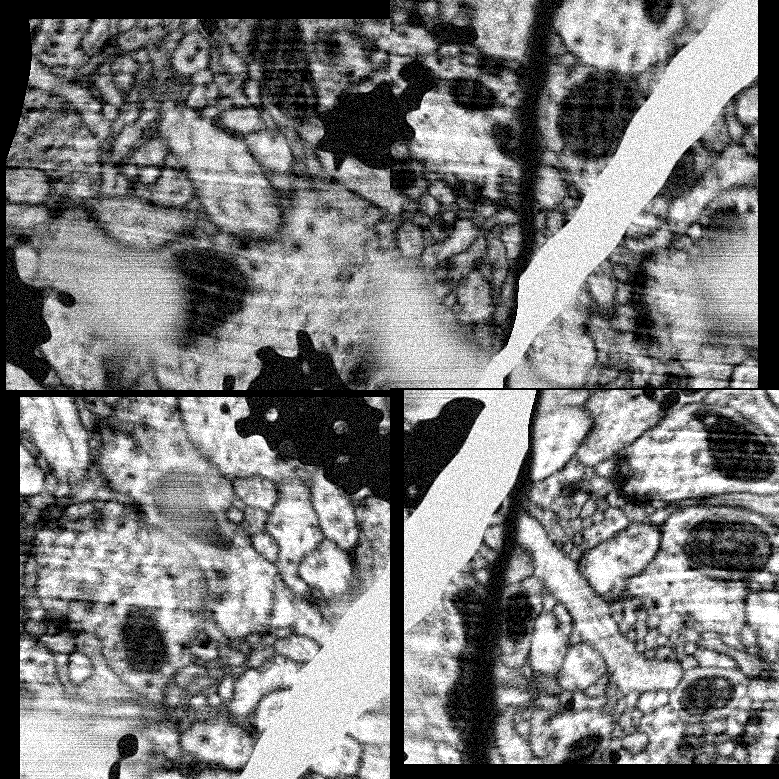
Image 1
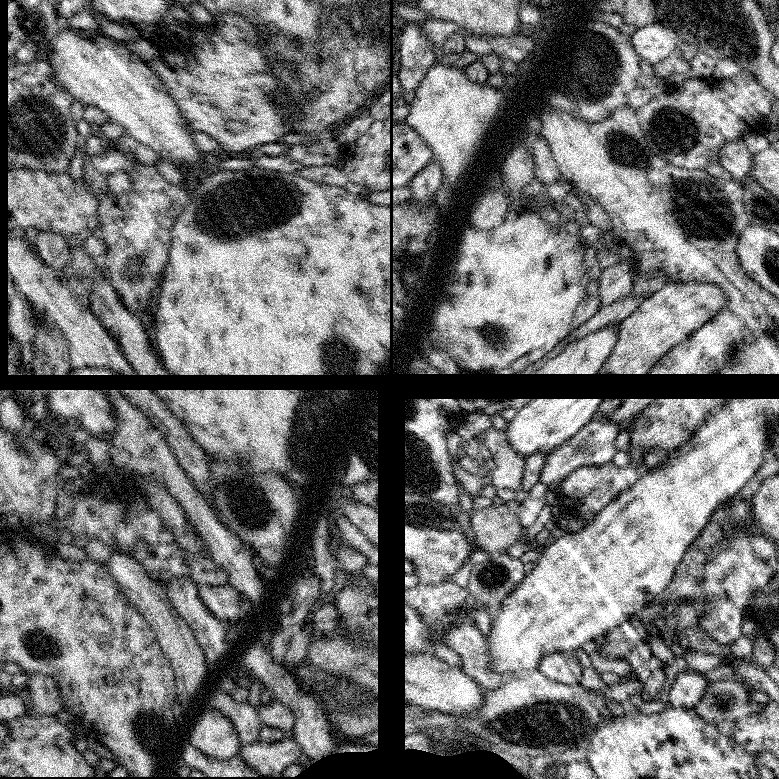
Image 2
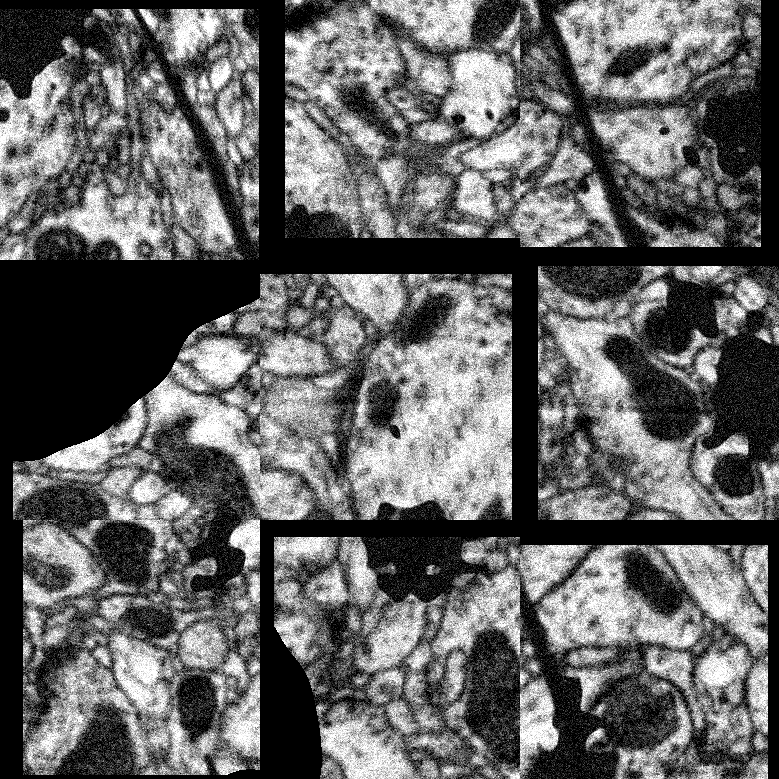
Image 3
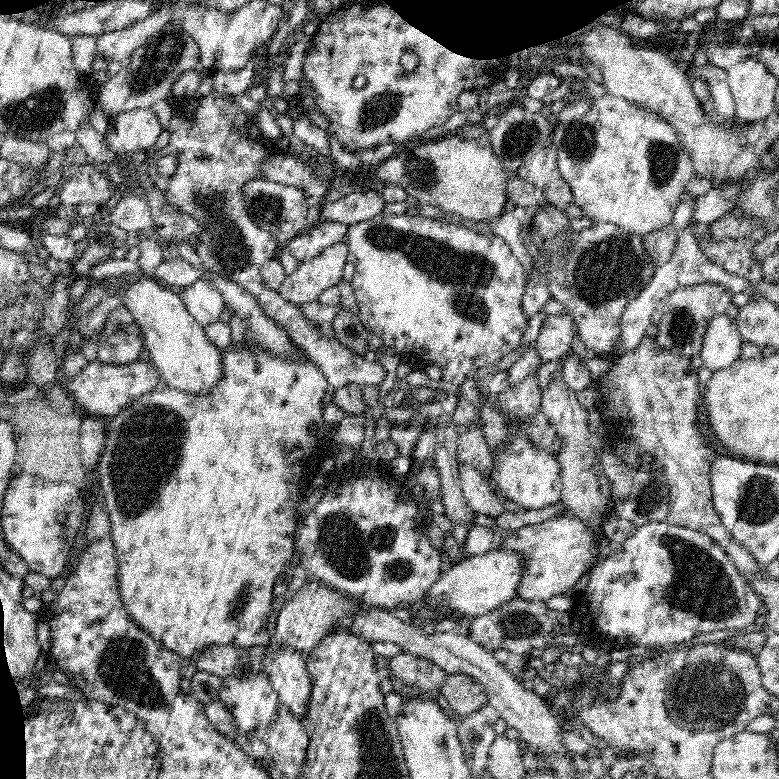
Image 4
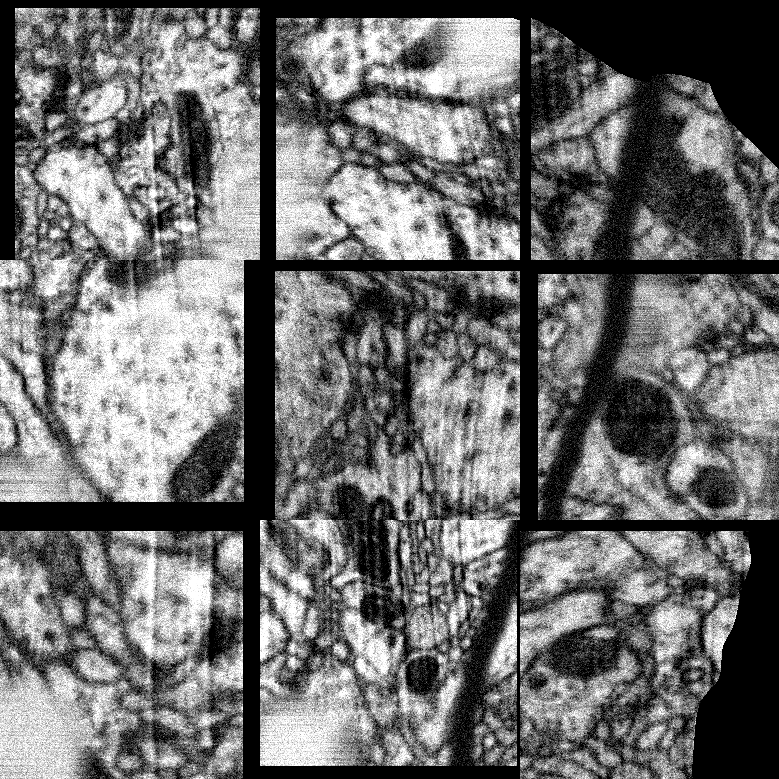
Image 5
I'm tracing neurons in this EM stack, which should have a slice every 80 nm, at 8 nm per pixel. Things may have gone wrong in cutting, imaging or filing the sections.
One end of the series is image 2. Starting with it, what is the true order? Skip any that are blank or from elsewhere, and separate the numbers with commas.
2, 5, 3, 1, 4

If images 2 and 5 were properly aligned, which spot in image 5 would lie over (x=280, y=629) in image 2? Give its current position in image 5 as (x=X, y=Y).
(x=233, y=736)

